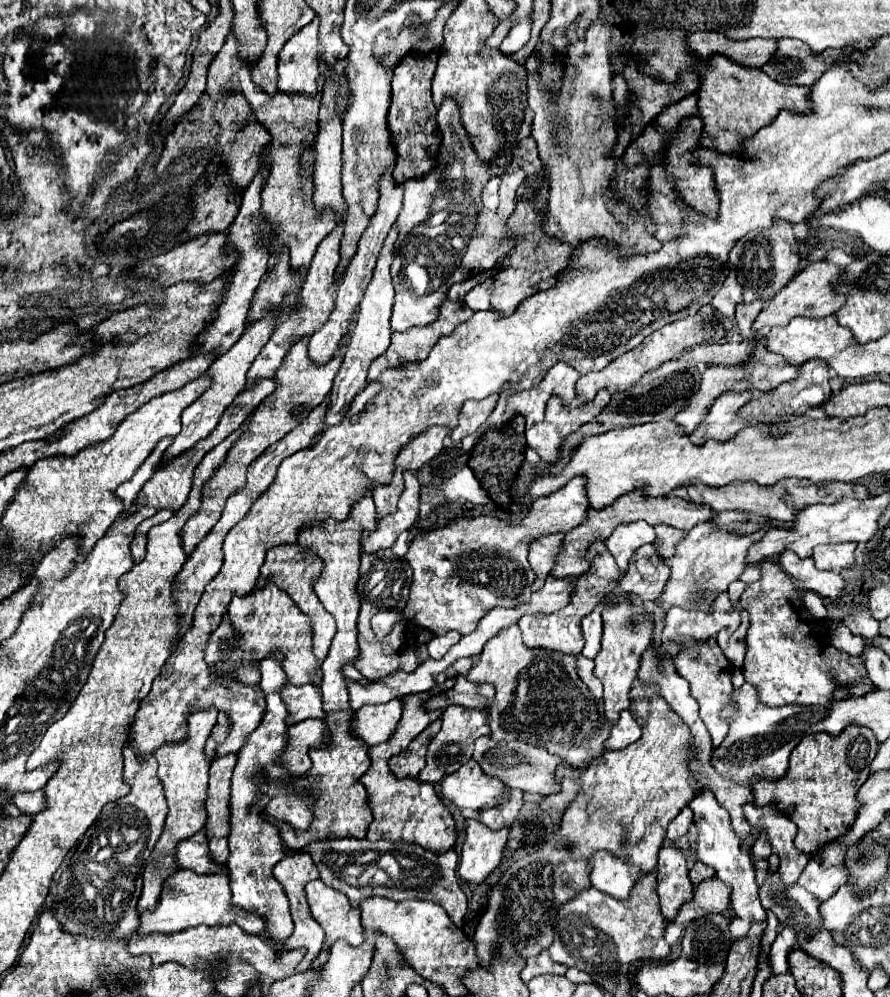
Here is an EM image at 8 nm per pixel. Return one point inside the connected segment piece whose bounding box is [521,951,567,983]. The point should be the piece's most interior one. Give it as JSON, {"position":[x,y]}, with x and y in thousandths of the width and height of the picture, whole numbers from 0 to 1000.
{"position":[609,967]}

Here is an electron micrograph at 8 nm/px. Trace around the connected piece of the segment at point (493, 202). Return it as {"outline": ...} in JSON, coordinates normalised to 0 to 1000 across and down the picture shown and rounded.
{"outline":[[[549,180],[549,184],[545,186],[540,201],[545,207],[551,212],[558,212],[561,206],[561,184],[563,180]]]}

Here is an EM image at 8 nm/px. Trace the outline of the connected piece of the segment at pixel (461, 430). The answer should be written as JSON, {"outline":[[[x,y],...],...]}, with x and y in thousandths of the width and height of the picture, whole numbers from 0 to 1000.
{"outline":[[[552,396],[543,402],[525,402],[516,414],[516,426],[504,434],[509,442],[518,442],[520,438],[538,432],[538,428],[547,422],[549,414],[556,410],[561,396]]]}

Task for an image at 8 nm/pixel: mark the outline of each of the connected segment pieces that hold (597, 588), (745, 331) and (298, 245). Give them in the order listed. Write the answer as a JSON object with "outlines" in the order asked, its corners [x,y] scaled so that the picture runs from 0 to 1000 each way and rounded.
{"outlines":[[[[669,543],[669,547],[664,547],[664,553],[660,553],[660,561],[666,565],[664,571],[660,573],[660,577],[655,575],[653,579],[648,579],[646,583],[646,595],[642,605],[630,611],[630,615],[621,615],[621,617],[590,617],[583,623],[583,631],[588,633],[588,643],[594,651],[619,651],[633,657],[651,657],[657,641],[653,637],[653,621],[664,615],[680,597],[687,597],[693,589],[698,571],[693,569],[691,561],[687,559],[687,555],[682,555],[682,549],[678,543]]],[[[848,302],[844,306],[830,306],[830,310],[828,310],[828,328],[830,328],[830,334],[837,340],[842,340],[842,342],[846,342],[846,340],[855,342],[857,340],[857,338],[851,338],[846,334],[846,330],[844,330],[844,326],[846,326],[848,318],[855,314],[857,306],[860,306],[860,302]]],[[[257,33],[255,43],[251,45],[246,57],[242,57],[242,61],[235,67],[235,75],[233,75],[233,91],[239,97],[246,97],[251,87],[262,87],[262,89],[271,89],[273,95],[278,97],[278,101],[282,101],[282,107],[287,109],[291,121],[300,127],[300,131],[304,133],[307,141],[302,145],[302,149],[298,151],[296,161],[304,161],[304,176],[300,178],[300,184],[296,188],[293,200],[296,200],[296,216],[302,220],[304,226],[311,226],[311,238],[307,242],[307,250],[304,250],[304,260],[302,266],[309,266],[309,260],[313,260],[313,254],[318,248],[325,248],[325,256],[327,256],[327,266],[329,268],[345,268],[349,264],[349,258],[354,256],[354,250],[358,248],[358,244],[363,242],[363,238],[367,238],[376,228],[379,228],[379,218],[376,212],[367,210],[367,212],[356,212],[354,204],[352,204],[352,174],[340,174],[340,165],[338,165],[338,153],[340,149],[345,149],[345,145],[354,143],[354,135],[356,135],[356,125],[358,125],[358,107],[361,107],[361,95],[363,95],[363,85],[365,81],[370,81],[372,77],[379,79],[381,83],[381,91],[379,91],[379,115],[385,119],[390,113],[390,107],[394,103],[392,99],[392,83],[388,77],[388,67],[374,67],[374,69],[363,69],[361,77],[356,79],[356,95],[354,97],[343,97],[343,95],[320,95],[316,91],[307,95],[300,95],[291,85],[287,85],[282,81],[282,71],[275,69],[275,65],[269,65],[269,61],[264,61],[264,49],[266,49],[266,41],[264,35]]]]}

